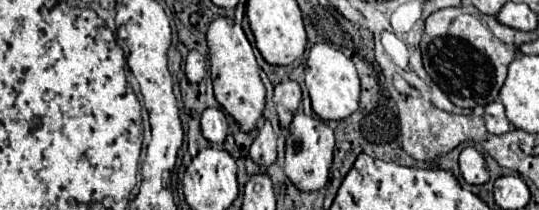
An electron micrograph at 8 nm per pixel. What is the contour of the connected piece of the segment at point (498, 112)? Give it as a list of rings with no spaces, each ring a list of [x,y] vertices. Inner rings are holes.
[[[501,101],[489,103],[485,107],[485,123],[487,123],[487,131],[493,133],[493,135],[503,135],[505,131],[509,131],[511,123],[505,115],[505,107],[503,107]]]

